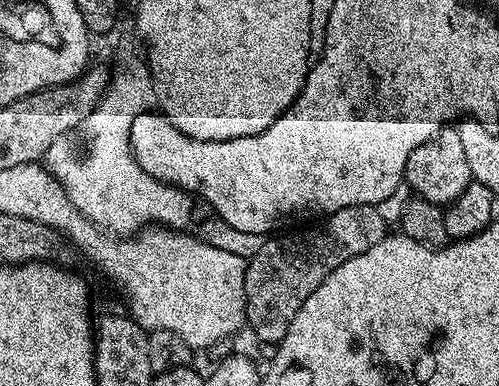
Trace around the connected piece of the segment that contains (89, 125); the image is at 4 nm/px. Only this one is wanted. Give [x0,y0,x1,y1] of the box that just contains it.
[43,34,195,238]

